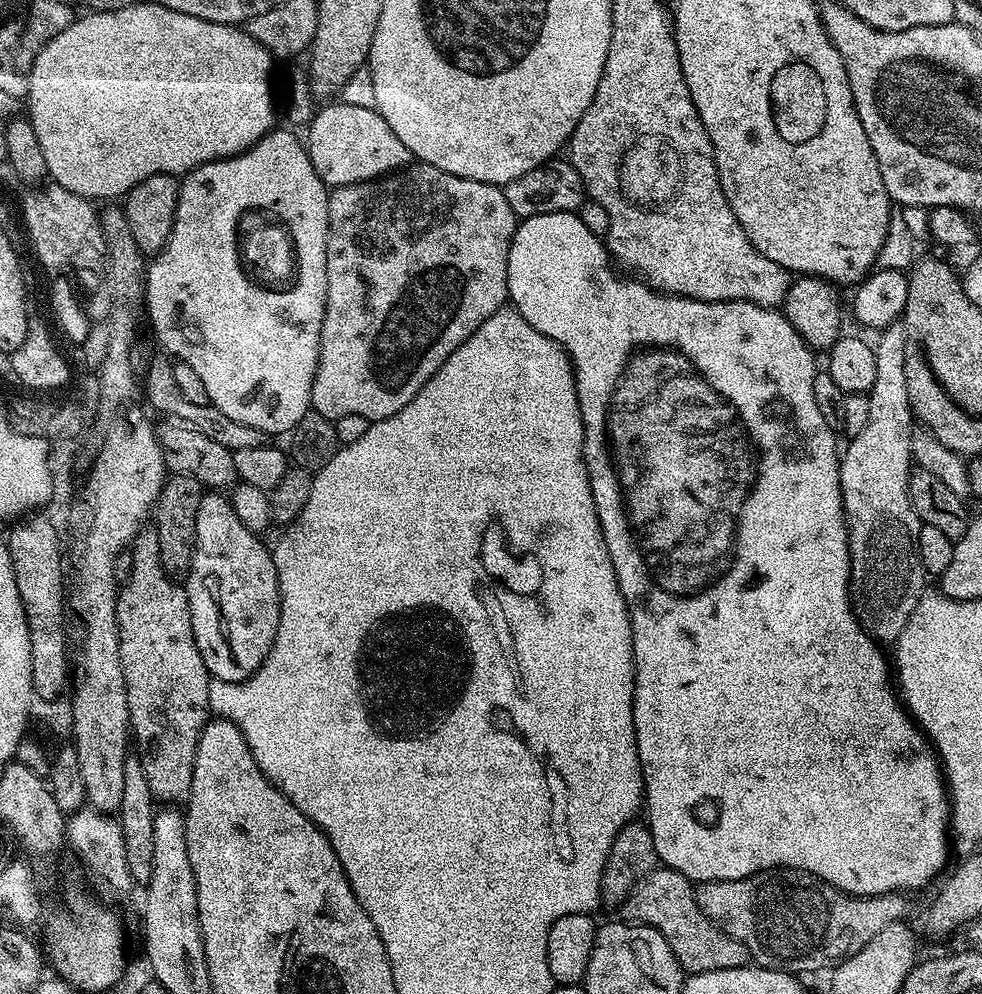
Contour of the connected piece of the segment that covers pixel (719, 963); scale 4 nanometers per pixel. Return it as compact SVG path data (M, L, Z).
M657 866L650 874L646 874L634 886L632 893L619 905L625 921L634 924L645 924L648 928L658 930L662 938L674 950L674 958L678 958L685 973L713 972L714 970L730 970L743 968L749 963L750 957L746 946L733 936L724 933L717 924L702 910L696 901L693 881L687 880L678 870Z

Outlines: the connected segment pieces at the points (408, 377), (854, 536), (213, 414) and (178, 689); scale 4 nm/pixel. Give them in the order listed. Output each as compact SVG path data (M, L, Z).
M419 162L389 172L378 180L331 189L328 194L326 238L326 310L320 335L320 357L312 383L311 411L333 422L338 418L346 418L346 414L362 414L362 418L370 422L398 414L398 410L402 410L402 406L406 406L406 402L410 402L410 398L422 390L426 381L442 366L442 362L446 362L446 358L458 350L461 342L470 338L470 334L474 334L474 330L478 330L478 326L482 326L490 314L505 307L508 300L508 259L517 223L517 214L506 200L501 185L458 178L454 174L446 174L446 170L438 170L438 166Z
M897 322L889 324L887 328L879 333L880 341L875 341L876 352L875 377L871 391L867 393L870 402L870 419L866 422L866 427L862 429L862 434L851 437L847 441L848 449L843 449L840 458L840 489L842 490L842 502L844 503L844 521L848 524L848 549L850 550L850 578L848 579L848 599L852 601L852 610L856 614L857 620L864 628L865 632L877 642L895 642L902 634L902 626L906 626L906 618L910 618L910 613L914 611L914 606L918 606L918 598L926 591L926 573L920 555L918 554L918 534L920 533L920 519L913 510L912 503L908 497L908 478L914 471L914 461L912 458L912 437L914 435L914 417L912 407L906 394L906 330L903 323Z
M156 360L145 372L142 372L142 396L143 392L145 398L164 415L164 418L171 418L173 421L196 429L206 438L218 442L218 446L226 446L226 450L233 453L238 450L246 450L249 446L262 446L269 443L269 433L254 430L254 426L242 426L242 422L234 422L234 418L226 418L222 410L218 410L210 403L186 402L182 398L182 390L178 390L178 382L174 382L172 364L169 361Z
M150 526L141 529L130 545L131 552L128 580L116 598L119 661L126 682L130 732L153 797L176 806L192 795L198 738L210 720L210 677L194 642L187 589L176 585L179 583L162 566L156 530Z

